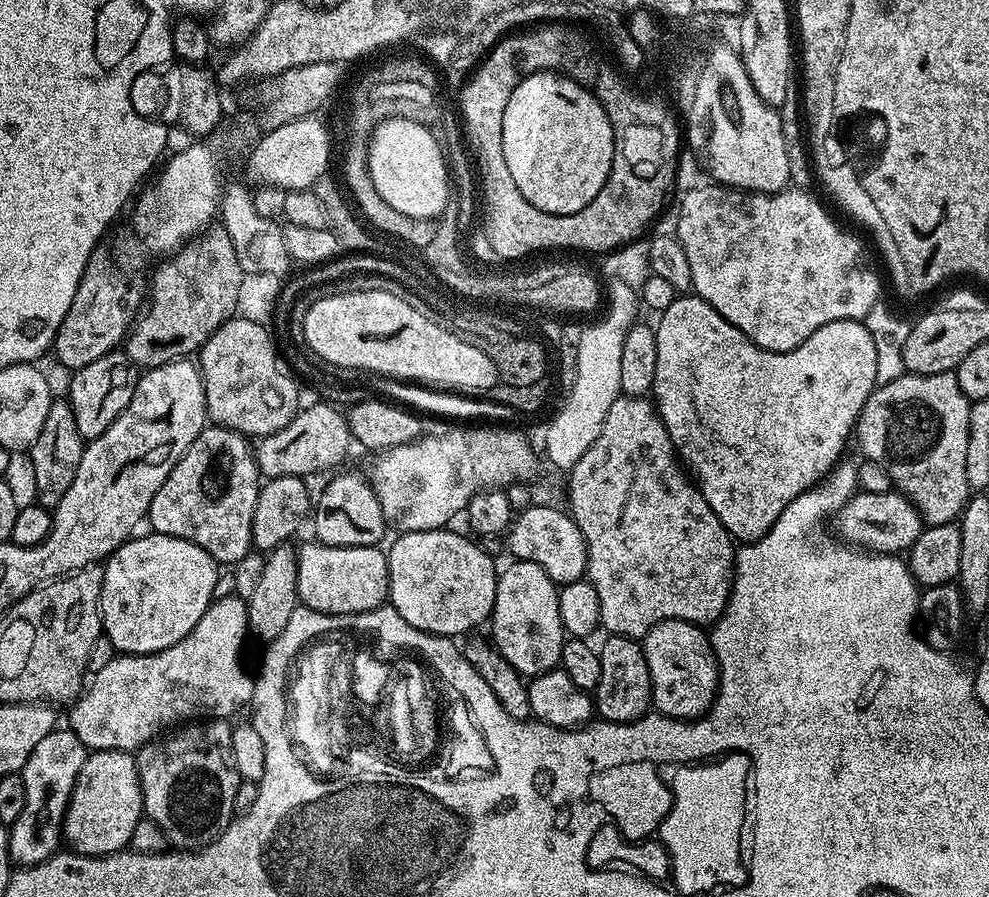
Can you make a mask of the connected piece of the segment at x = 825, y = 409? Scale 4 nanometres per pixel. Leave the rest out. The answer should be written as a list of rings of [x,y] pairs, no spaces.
[[[680,294],[670,307],[659,313],[655,321],[656,341],[658,342],[658,370],[654,370],[654,386],[651,395],[654,397],[656,413],[662,418],[666,430],[670,434],[670,442],[676,447],[677,457],[682,461],[683,467],[690,473],[691,479],[706,502],[710,502],[710,510],[718,514],[718,522],[736,542],[747,542],[762,538],[774,526],[778,520],[778,514],[798,494],[808,491],[819,485],[820,481],[841,463],[844,446],[848,442],[848,435],[852,436],[854,427],[860,418],[860,412],[865,402],[870,398],[872,389],[877,387],[876,371],[878,370],[878,350],[874,346],[874,338],[870,330],[858,320],[839,320],[838,322],[826,322],[826,326],[818,326],[802,346],[798,346],[789,352],[771,352],[765,348],[759,348],[742,330],[738,330],[714,306],[695,294]]]

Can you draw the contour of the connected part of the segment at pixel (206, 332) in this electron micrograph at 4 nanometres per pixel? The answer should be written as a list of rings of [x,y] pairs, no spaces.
[[[209,226],[188,243],[177,248],[156,268],[152,276],[152,292],[147,293],[146,303],[128,329],[122,348],[129,360],[141,369],[157,368],[172,360],[191,357],[199,353],[200,347],[208,341],[210,334],[226,321],[237,315],[238,286],[242,283],[244,271],[234,254],[233,243],[223,226]]]

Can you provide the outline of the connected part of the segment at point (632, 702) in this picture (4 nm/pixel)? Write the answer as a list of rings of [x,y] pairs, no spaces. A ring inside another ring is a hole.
[[[609,635],[604,645],[599,645],[602,674],[594,690],[594,708],[603,719],[614,724],[629,724],[649,711],[652,703],[652,679],[643,647],[631,636]]]

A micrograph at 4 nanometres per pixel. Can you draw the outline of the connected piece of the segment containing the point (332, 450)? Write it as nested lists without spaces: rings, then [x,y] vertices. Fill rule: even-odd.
[[[317,403],[309,408],[301,407],[289,424],[282,426],[282,430],[259,437],[255,441],[254,455],[256,464],[260,467],[261,477],[270,480],[283,476],[311,478],[315,472],[341,467],[339,464],[348,456],[348,447],[353,447],[354,444],[348,417],[334,403]]]

